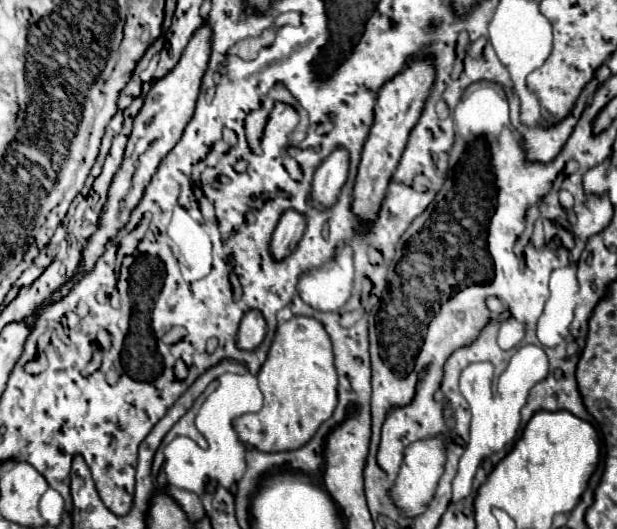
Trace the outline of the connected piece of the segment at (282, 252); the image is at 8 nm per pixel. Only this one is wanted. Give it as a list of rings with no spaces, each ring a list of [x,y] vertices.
[[[293,209],[285,211],[271,239],[271,253],[275,255],[275,259],[285,259],[287,255],[291,255],[291,251],[295,251],[297,243],[301,241],[303,231],[305,231],[305,215]]]

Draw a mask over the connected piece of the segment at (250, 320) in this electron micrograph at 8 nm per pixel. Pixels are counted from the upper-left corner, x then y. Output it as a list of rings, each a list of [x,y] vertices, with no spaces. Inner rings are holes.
[[[257,309],[247,311],[239,325],[239,335],[237,335],[239,347],[255,349],[263,341],[263,337],[265,337],[265,319],[263,319],[261,311],[257,311]]]

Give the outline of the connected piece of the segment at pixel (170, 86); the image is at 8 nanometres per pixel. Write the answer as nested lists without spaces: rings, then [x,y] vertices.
[[[201,27],[195,31],[195,35],[191,37],[189,45],[185,47],[179,63],[173,67],[173,71],[169,71],[165,77],[157,79],[151,87],[151,91],[147,93],[145,97],[145,103],[141,107],[141,111],[137,113],[135,121],[133,121],[133,131],[129,135],[129,141],[127,141],[127,149],[125,149],[125,157],[123,157],[123,163],[119,167],[119,171],[115,173],[113,177],[113,183],[109,187],[109,195],[107,195],[107,203],[101,211],[101,217],[99,217],[99,227],[97,231],[87,239],[85,247],[83,247],[83,253],[81,253],[81,261],[75,269],[75,275],[65,281],[51,297],[49,297],[49,303],[55,303],[63,297],[69,295],[69,291],[81,281],[83,275],[91,273],[97,259],[105,253],[107,249],[107,243],[117,237],[117,233],[127,225],[129,221],[129,215],[131,211],[139,205],[151,177],[157,173],[157,167],[159,163],[163,161],[163,157],[175,147],[175,143],[181,139],[181,133],[185,129],[185,125],[189,123],[191,115],[193,115],[193,109],[195,109],[195,99],[197,99],[197,93],[199,93],[199,83],[201,83],[201,77],[203,77],[203,71],[207,69],[207,59],[209,59],[209,37],[211,37],[211,31],[209,27]]]

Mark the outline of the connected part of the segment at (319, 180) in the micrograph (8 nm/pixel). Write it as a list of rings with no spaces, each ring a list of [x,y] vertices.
[[[337,147],[315,171],[311,199],[323,207],[331,207],[337,201],[337,195],[345,183],[349,171],[349,151]]]

